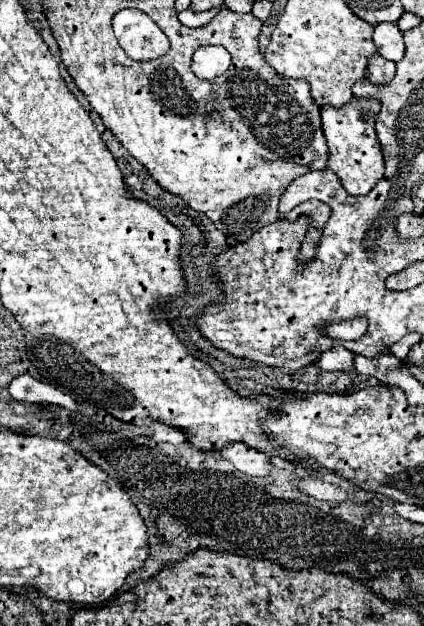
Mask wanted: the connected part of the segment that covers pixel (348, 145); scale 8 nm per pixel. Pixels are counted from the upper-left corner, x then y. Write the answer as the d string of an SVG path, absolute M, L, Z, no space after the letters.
M353 98L351 104L345 104L345 108L321 108L323 132L329 146L327 168L339 176L343 188L351 196L367 194L383 178L383 154L375 134L375 120L379 110L381 102L373 98Z

